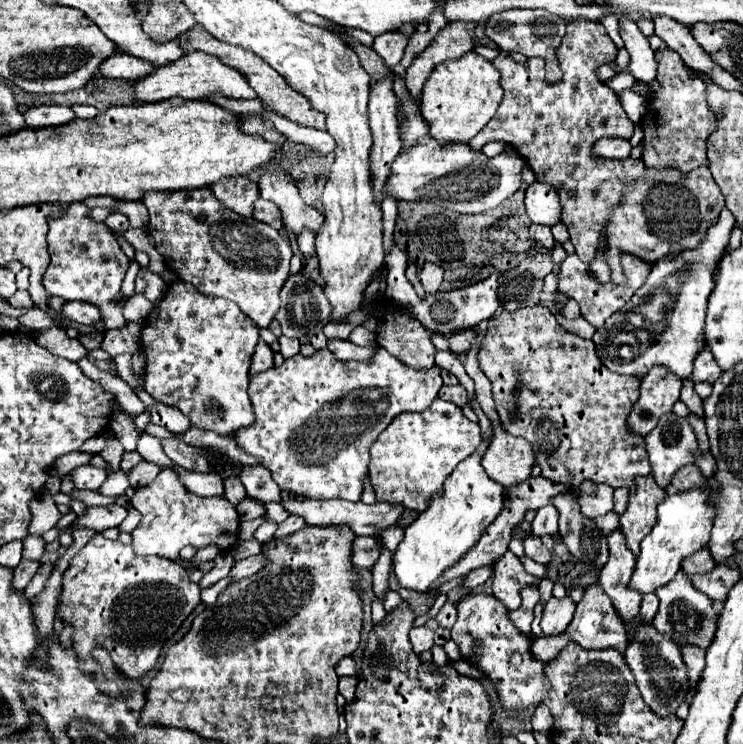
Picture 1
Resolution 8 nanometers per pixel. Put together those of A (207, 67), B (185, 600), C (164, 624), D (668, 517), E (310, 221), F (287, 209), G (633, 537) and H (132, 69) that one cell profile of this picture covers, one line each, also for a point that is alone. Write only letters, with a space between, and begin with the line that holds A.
A
B C
D
E F
G
H

